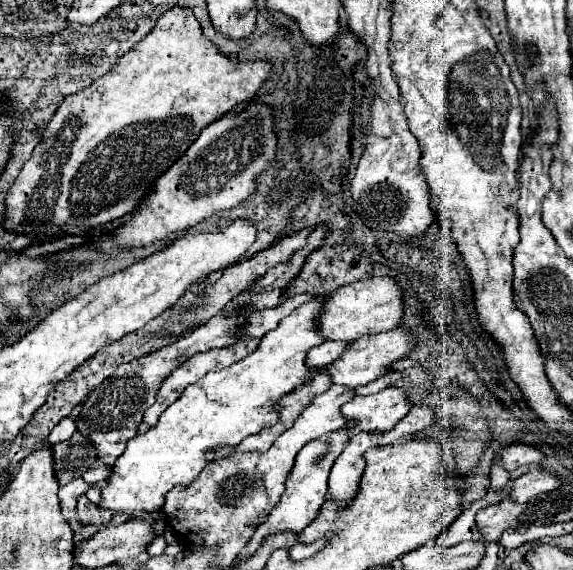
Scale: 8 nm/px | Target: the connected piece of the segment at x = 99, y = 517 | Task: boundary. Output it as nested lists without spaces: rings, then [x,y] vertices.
[[[79,496],[79,500],[77,500],[77,514],[79,514],[79,518],[81,518],[83,524],[93,524],[93,526],[109,524],[109,512],[101,512],[85,496]]]

